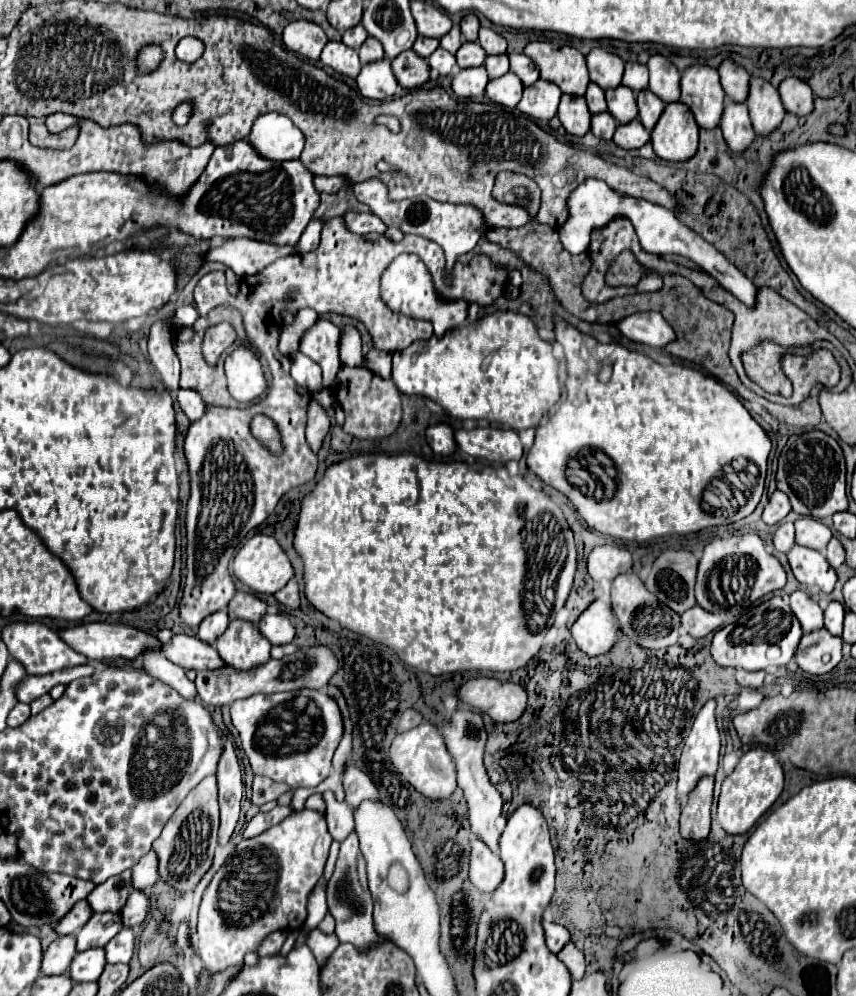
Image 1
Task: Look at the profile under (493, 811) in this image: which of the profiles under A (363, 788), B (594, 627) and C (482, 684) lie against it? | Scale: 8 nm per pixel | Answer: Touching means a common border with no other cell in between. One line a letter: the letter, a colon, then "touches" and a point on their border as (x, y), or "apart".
A: apart
B: apart
C: touches (473, 709)

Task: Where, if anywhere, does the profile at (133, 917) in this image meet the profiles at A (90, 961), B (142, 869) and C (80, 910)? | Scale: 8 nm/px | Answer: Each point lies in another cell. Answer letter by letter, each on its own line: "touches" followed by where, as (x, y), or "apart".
A: apart
B: touches (140, 890)
C: apart

